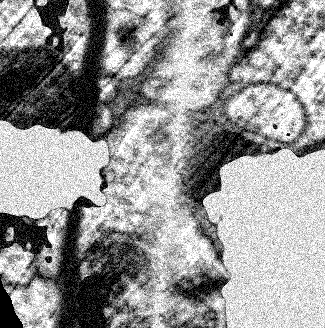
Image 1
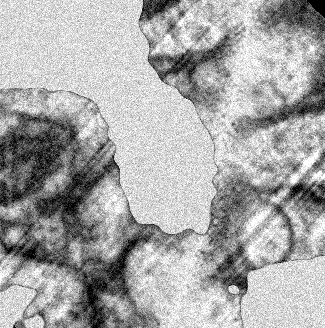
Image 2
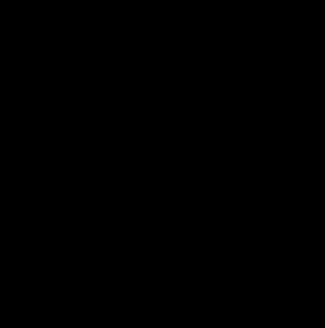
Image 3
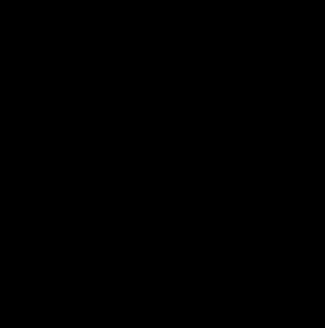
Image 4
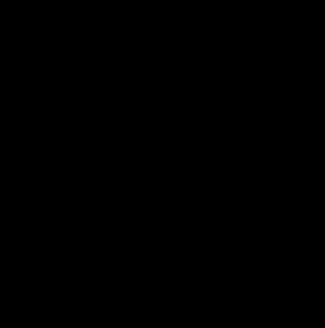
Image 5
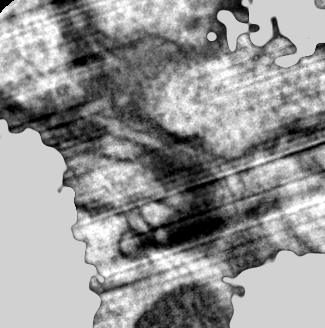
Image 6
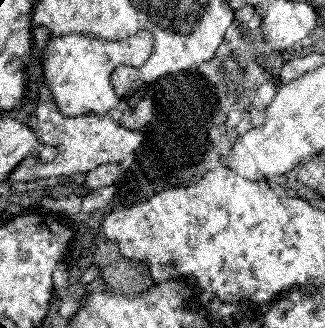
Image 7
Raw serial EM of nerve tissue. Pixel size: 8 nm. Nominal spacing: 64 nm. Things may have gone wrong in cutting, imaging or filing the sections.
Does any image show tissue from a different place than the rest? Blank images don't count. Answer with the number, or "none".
none

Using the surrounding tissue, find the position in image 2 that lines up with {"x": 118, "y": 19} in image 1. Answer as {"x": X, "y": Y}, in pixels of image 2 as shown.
{"x": 259, "y": 76}

